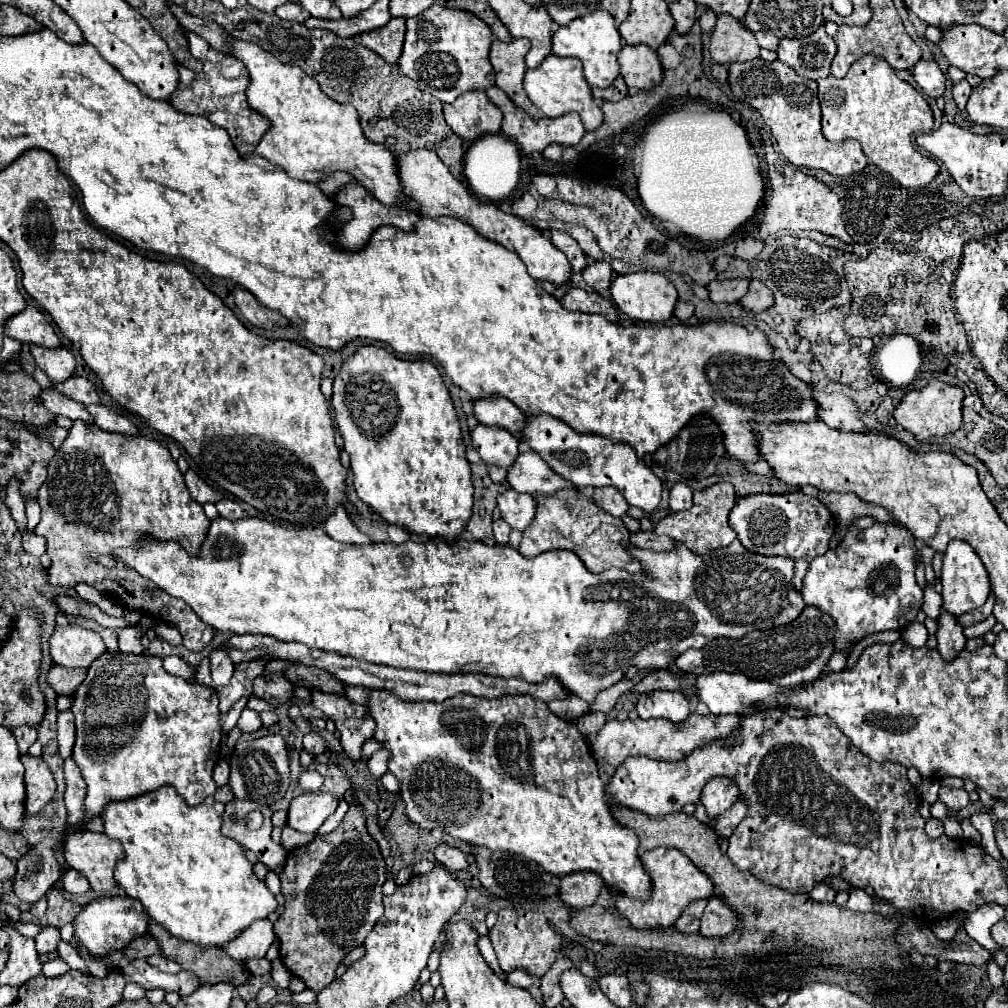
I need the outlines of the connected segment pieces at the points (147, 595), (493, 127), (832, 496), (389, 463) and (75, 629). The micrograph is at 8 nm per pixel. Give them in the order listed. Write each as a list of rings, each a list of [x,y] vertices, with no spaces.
[[[75,420],[67,440],[63,442],[55,458],[49,462],[49,476],[39,488],[37,502],[41,506],[41,522],[35,534],[47,540],[47,556],[51,558],[51,566],[47,572],[51,586],[75,590],[77,584],[89,584],[103,596],[115,600],[119,606],[125,606],[127,610],[137,610],[143,616],[151,616],[155,620],[175,626],[183,636],[183,646],[191,652],[201,652],[205,646],[213,644],[215,630],[203,624],[183,600],[167,596],[167,592],[163,592],[153,582],[127,568],[122,562],[118,562],[116,568],[107,568],[95,562],[93,558],[103,554],[113,556],[113,550],[121,546],[139,548],[147,538],[159,542],[173,540],[181,544],[191,556],[199,556],[199,544],[203,544],[211,520],[205,516],[203,506],[189,496],[183,474],[179,472],[175,460],[171,460],[171,454],[165,446],[143,436],[131,438],[113,432],[103,432],[97,426],[87,426],[85,422]]]
[[[465,92],[459,100],[443,104],[447,124],[463,138],[477,140],[485,134],[497,134],[501,130],[501,110],[487,98],[485,92]]]
[[[821,492],[819,500],[831,510],[839,526],[851,526],[861,516],[871,516],[875,522],[881,522],[881,524],[899,524],[899,520],[895,520],[895,516],[887,512],[887,508],[871,502],[863,502],[855,494]]]
[[[361,346],[333,382],[335,422],[343,436],[343,448],[351,456],[351,472],[357,496],[387,524],[403,526],[411,534],[443,536],[453,544],[465,530],[473,508],[471,468],[465,458],[459,420],[439,370],[429,360],[401,360],[379,346]]]
[[[77,624],[55,628],[51,636],[51,656],[55,664],[65,668],[89,668],[107,650],[101,636]]]

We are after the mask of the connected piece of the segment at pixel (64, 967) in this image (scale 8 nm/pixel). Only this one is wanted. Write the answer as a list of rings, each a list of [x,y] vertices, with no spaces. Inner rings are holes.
[[[61,958],[57,960],[49,960],[43,964],[43,974],[49,976],[49,978],[55,978],[55,976],[61,976],[61,974],[67,974],[71,968],[67,962],[63,962]]]

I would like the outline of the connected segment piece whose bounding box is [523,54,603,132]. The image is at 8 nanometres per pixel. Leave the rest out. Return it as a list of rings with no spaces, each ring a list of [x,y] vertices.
[[[549,54],[539,68],[527,70],[523,84],[525,84],[525,92],[529,100],[539,108],[539,112],[545,118],[557,118],[567,112],[577,112],[581,116],[581,122],[585,124],[585,130],[589,132],[603,124],[603,112],[593,102],[591,86],[583,78],[583,68],[579,58],[561,58],[561,56]]]

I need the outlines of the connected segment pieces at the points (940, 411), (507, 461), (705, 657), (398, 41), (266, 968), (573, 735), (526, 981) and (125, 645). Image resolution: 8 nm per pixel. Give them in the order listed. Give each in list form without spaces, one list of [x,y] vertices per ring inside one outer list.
[[[931,382],[921,390],[909,392],[901,404],[895,410],[895,420],[899,426],[903,426],[907,432],[911,432],[919,442],[931,438],[931,436],[945,436],[951,432],[957,432],[961,426],[961,408],[963,408],[963,390],[957,386],[949,386],[945,382]]]
[[[477,424],[471,430],[471,442],[473,448],[479,452],[485,464],[489,466],[499,466],[499,468],[509,468],[519,450],[519,438],[507,432],[505,428],[491,428],[485,424]]]
[[[805,608],[797,620],[787,626],[771,628],[771,630],[755,630],[747,636],[735,638],[719,638],[711,640],[707,648],[687,650],[675,664],[687,674],[711,674],[711,672],[741,672],[755,680],[771,680],[771,684],[779,684],[781,688],[795,688],[795,684],[815,680],[823,666],[827,664],[833,650],[833,620],[819,612],[817,608]]]
[[[391,18],[387,26],[353,36],[355,42],[377,52],[389,64],[397,64],[403,48],[403,38],[405,38],[405,18]]]
[[[267,958],[249,960],[249,962],[245,962],[245,966],[247,966],[247,968],[251,968],[251,972],[253,972],[253,974],[259,974],[259,976],[263,976],[263,974],[269,974],[269,972],[271,972],[271,962],[269,962]]]
[[[371,690],[367,706],[371,710],[373,720],[377,722],[375,740],[383,742],[385,748],[391,752],[389,770],[401,782],[401,796],[405,800],[407,816],[411,822],[415,822],[417,826],[421,826],[425,830],[445,832],[453,838],[463,840],[465,844],[485,846],[489,850],[509,850],[515,854],[523,854],[525,858],[541,864],[547,872],[551,872],[559,878],[573,874],[573,872],[583,872],[583,870],[595,872],[603,878],[609,892],[625,894],[635,900],[649,900],[651,876],[645,870],[645,866],[637,854],[639,838],[635,836],[635,832],[631,832],[631,828],[623,828],[611,816],[611,812],[607,808],[607,800],[605,800],[605,784],[601,782],[599,772],[597,772],[597,762],[587,748],[587,738],[575,728],[573,722],[555,716],[547,708],[545,702],[533,700],[531,696],[503,696],[497,700],[487,700],[487,698],[477,698],[477,696],[455,696],[451,700],[445,700],[443,704],[435,704],[435,702],[409,702],[409,700],[401,700],[399,696],[395,696],[393,692],[387,692],[387,690]]]
[[[513,970],[511,974],[507,974],[507,982],[511,986],[519,986],[519,988],[529,990],[533,994],[533,998],[543,1004],[543,994],[539,992],[539,978],[537,976],[533,976],[533,974],[525,972],[525,970]]]
[[[137,628],[119,630],[119,650],[123,654],[143,654],[145,652],[141,644],[141,634]]]

